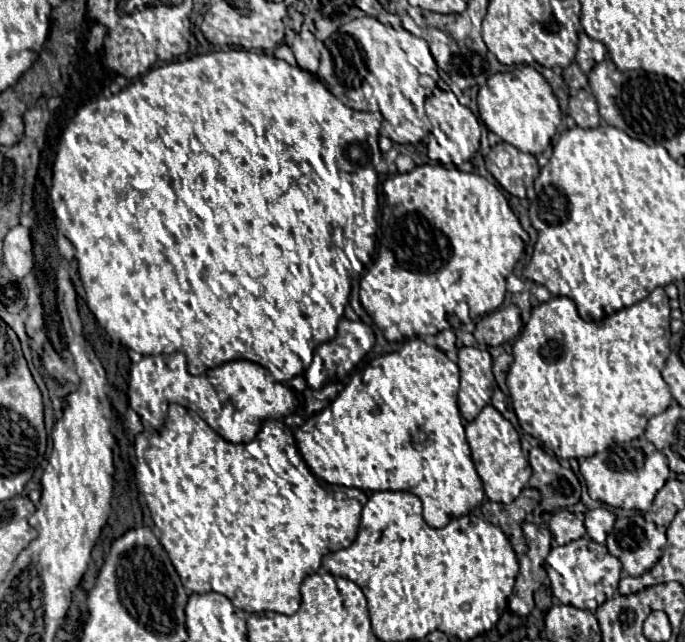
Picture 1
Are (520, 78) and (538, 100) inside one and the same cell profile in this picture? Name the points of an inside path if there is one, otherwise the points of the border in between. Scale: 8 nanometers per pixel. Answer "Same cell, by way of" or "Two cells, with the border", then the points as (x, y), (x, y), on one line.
Same cell, by way of (530, 84), (536, 101)

